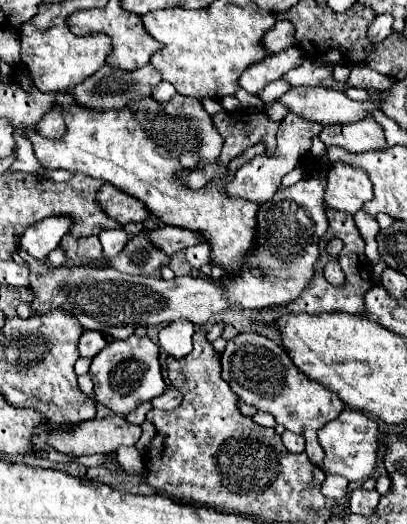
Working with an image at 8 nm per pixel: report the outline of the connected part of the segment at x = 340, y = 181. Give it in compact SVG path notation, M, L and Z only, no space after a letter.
M336 163L326 177L324 207L346 213L356 213L372 199L372 183L362 169Z

